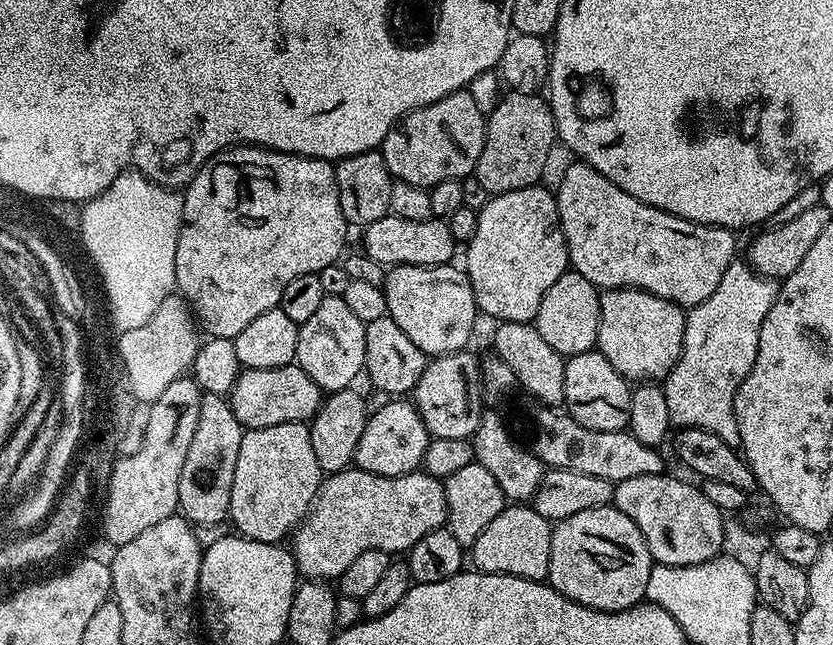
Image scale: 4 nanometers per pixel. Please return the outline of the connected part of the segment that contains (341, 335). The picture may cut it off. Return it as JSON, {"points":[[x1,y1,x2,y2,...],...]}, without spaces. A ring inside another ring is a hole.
{"points":[[325,296,318,310,298,327,295,363,299,364,325,393,341,392,357,382,356,375,364,372,366,330,364,323,346,306,343,296]]}

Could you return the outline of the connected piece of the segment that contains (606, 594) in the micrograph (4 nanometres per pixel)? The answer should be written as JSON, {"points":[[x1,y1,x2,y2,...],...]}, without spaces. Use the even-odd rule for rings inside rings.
{"points":[[616,507,582,510,582,514,570,514,570,518,555,521,550,542,550,570,547,583,566,598,587,608,603,612,621,612,633,608,646,597,646,582,653,566,652,555,643,534]]}

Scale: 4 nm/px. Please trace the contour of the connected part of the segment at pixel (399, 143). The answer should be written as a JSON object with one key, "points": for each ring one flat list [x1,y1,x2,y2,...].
{"points":[[451,92,438,102,423,104,388,131,378,150,384,155,393,181,430,190,438,182,463,180,475,173,484,145,486,112,470,93]]}

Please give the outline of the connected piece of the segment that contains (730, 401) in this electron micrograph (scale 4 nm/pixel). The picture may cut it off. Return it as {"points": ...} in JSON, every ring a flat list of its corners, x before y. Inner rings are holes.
{"points":[[734,262,726,266,718,290,706,302,687,309,680,357,662,381,666,407,677,429,701,428,722,438,730,448,739,445,734,398,754,366,762,322,776,300,777,291,773,277,757,274,747,262]]}

